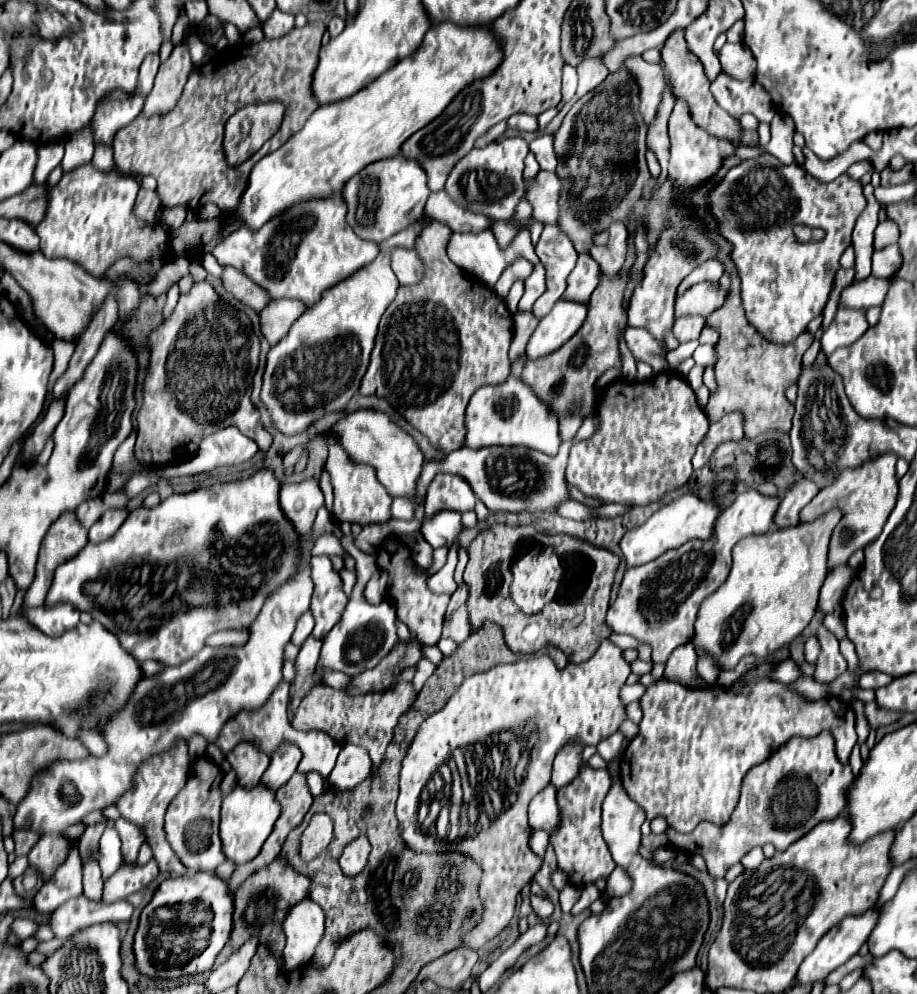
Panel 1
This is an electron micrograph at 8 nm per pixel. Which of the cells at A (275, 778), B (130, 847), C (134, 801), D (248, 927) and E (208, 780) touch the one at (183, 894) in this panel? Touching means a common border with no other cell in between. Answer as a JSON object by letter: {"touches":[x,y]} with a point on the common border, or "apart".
{"A":"apart","B":"apart","C":{"touches":[179,875]},"D":{"touches":[232,917]},"E":{"touches":[201,870]}}

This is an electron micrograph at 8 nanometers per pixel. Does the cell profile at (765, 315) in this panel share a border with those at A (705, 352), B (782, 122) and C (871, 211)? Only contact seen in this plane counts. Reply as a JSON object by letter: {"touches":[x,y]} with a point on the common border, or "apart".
{"A":"apart","B":{"touches":[778,159]},"C":{"touches":[860,213]}}

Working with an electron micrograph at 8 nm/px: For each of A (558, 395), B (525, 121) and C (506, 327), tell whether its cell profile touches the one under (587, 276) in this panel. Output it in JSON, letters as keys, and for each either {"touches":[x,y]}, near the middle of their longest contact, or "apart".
{"A":{"touches":[594,288]},"B":"apart","C":"apart"}

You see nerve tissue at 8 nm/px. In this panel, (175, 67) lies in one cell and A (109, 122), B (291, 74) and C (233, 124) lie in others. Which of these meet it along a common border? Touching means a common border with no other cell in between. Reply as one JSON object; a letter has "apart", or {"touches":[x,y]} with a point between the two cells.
{"A":{"touches":[143,105]},"B":{"touches":[175,103]},"C":"apart"}

